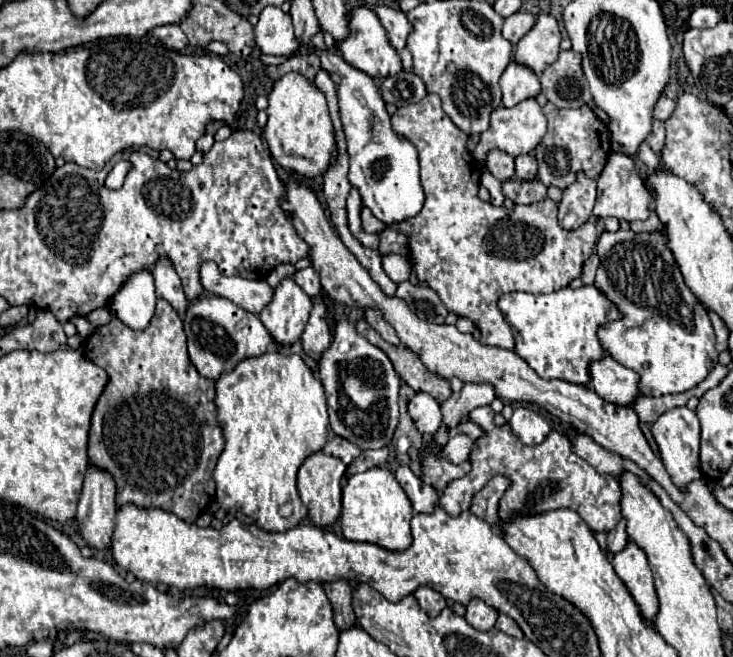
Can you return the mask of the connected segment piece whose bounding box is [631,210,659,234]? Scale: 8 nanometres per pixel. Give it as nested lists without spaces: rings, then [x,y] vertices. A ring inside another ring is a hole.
[[[653,210],[649,214],[647,222],[633,222],[631,224],[633,232],[647,232],[647,234],[651,234],[651,232],[657,232],[657,228],[659,228],[659,218],[657,218],[657,214]]]

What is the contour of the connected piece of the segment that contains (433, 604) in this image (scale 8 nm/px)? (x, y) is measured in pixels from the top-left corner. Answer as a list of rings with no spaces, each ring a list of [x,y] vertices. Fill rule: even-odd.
[[[423,586],[419,590],[415,590],[415,598],[417,598],[419,606],[423,610],[427,610],[427,614],[431,614],[431,616],[437,616],[447,606],[447,600],[439,592],[423,590]]]

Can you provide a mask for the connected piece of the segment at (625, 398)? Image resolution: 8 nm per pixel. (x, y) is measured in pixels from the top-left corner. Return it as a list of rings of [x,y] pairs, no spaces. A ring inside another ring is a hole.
[[[611,356],[591,364],[591,388],[605,400],[617,406],[631,406],[639,396],[639,374],[627,370]]]

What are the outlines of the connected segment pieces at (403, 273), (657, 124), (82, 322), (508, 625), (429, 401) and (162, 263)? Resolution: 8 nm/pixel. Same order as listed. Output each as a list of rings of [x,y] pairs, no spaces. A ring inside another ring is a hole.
[[[385,254],[383,256],[383,270],[395,284],[409,280],[409,274],[411,274],[409,260],[399,254]]]
[[[653,120],[653,128],[651,128],[651,134],[647,136],[647,142],[649,142],[651,150],[659,156],[665,146],[665,126],[661,120]]]
[[[76,316],[71,321],[75,324],[78,334],[84,339],[87,339],[94,332],[93,326],[85,317]]]
[[[499,614],[495,628],[499,628],[501,632],[505,632],[505,634],[509,634],[509,636],[513,636],[513,638],[523,638],[523,632],[521,632],[521,628],[517,626],[517,622],[515,622],[513,618],[509,618],[507,614]]]
[[[417,392],[409,404],[407,404],[407,412],[411,416],[411,420],[415,422],[417,430],[425,436],[433,436],[441,422],[443,422],[443,416],[441,416],[441,408],[439,408],[439,402],[425,394],[425,392]]]
[[[159,258],[155,262],[155,268],[151,270],[153,278],[155,278],[155,288],[157,288],[157,296],[171,302],[171,306],[175,306],[175,310],[179,314],[183,314],[183,310],[187,308],[187,298],[181,286],[181,278],[175,272],[173,264],[169,258]]]

